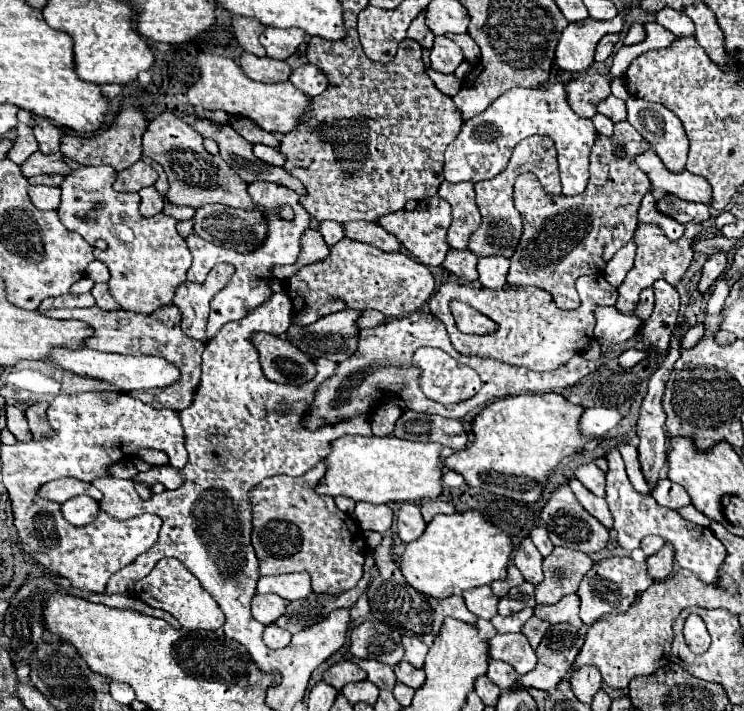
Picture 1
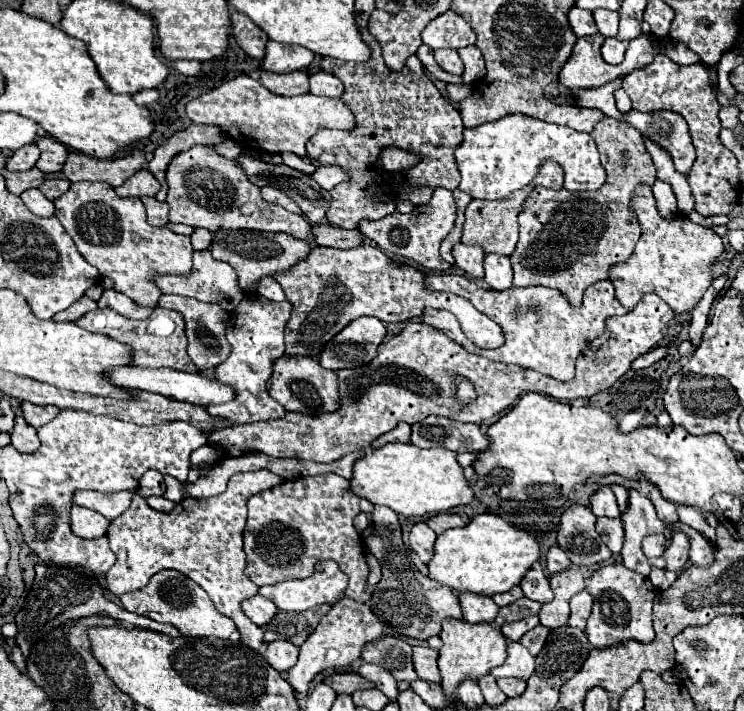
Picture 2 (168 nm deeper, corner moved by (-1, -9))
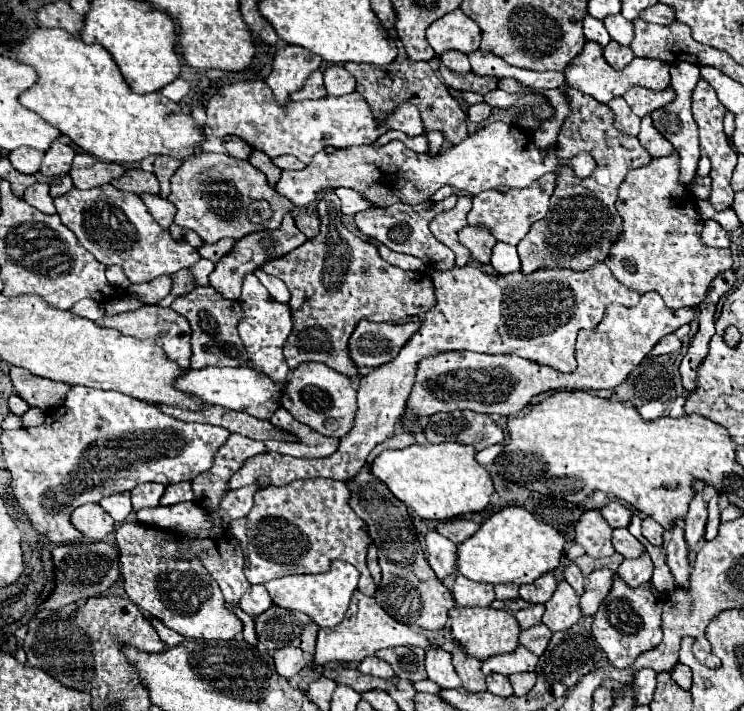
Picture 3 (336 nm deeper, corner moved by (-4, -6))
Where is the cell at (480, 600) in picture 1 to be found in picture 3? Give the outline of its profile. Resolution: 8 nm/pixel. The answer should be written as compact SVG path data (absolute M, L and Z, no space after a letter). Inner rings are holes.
M457 576L453 584L453 596L457 606L461 608L477 608L477 606L485 608L491 606L491 602L495 600L495 592L491 584L479 584L465 576Z

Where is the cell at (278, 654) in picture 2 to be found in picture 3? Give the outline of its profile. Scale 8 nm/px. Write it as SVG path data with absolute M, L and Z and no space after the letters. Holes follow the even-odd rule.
M283 646L283 648L277 648L275 654L273 654L273 660L275 660L275 668L277 672L283 676L283 678L291 678L295 676L297 672L301 672L305 666L307 666L307 658L303 654L303 650L295 648L295 646Z

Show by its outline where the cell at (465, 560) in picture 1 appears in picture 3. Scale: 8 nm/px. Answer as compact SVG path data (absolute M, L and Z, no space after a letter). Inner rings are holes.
M507 506L489 516L481 530L471 538L457 544L455 574L463 574L469 580L485 584L531 584L541 574L559 566L565 538L545 522L535 520L525 508Z

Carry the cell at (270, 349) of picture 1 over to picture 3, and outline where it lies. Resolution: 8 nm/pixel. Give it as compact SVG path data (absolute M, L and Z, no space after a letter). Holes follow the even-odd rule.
M303 362L303 366L297 366L289 376L281 406L287 408L295 420L307 424L319 434L343 438L353 426L353 418L357 410L355 394L357 394L355 384L345 374L339 374L337 370L331 370L329 366L323 366L319 362L313 364Z

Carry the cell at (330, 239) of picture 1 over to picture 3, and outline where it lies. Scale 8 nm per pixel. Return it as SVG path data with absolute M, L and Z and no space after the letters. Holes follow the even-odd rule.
M207 150L199 152L197 156L191 156L177 168L177 172L171 176L169 200L177 208L175 224L195 230L201 236L201 240L205 240L205 242L217 242L225 236L239 240L251 232L279 228L283 222L283 216L293 212L293 204L287 198L273 192L273 188L267 182L267 176L261 170L253 168L247 160L239 160L239 158L227 156L227 154L215 154L215 152L207 152Z

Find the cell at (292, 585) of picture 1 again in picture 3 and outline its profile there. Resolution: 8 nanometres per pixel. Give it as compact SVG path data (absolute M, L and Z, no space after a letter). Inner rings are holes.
M335 560L331 570L325 574L309 574L309 576L283 576L265 584L271 600L287 610L299 610L311 616L317 626L335 626L343 620L353 590L357 588L359 572L355 566L343 560Z

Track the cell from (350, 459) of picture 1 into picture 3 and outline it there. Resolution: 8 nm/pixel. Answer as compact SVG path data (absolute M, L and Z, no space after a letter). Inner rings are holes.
M427 442L411 444L401 450L385 450L373 460L371 474L387 484L395 498L427 520L449 520L465 512L479 512L489 504L493 492L491 476L475 460L475 448L465 444Z

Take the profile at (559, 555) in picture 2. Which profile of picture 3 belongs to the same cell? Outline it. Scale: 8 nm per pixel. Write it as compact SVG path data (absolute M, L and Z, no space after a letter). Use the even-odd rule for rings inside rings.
M571 562L571 564L567 564L567 566L565 566L563 574L565 574L565 580L575 588L575 592L577 592L577 594L583 594L585 580L583 580L583 574L581 574L579 566L577 566L575 562Z

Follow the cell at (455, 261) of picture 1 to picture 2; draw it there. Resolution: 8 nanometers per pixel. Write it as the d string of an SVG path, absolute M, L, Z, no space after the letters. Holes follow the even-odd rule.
M456 243L452 249L452 255L456 259L456 267L460 267L468 277L482 279L484 277L484 249L480 245L464 245Z

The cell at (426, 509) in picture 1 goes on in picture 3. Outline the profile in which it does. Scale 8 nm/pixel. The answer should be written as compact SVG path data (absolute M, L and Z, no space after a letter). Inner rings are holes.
M455 518L455 520L447 520L447 522L437 522L437 532L443 534L445 538L449 538L451 542L459 544L463 540L467 540L473 532L479 530L479 524L473 520L465 520L465 518Z

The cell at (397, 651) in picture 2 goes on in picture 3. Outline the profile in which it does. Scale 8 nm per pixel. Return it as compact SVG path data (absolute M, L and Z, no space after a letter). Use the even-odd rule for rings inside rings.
M399 646L399 648L387 648L387 650L379 650L377 652L379 658L383 658L385 662L391 664L391 668L395 670L395 674L403 680L409 682L417 682L417 680L425 680L425 650L423 648L415 648L415 646Z

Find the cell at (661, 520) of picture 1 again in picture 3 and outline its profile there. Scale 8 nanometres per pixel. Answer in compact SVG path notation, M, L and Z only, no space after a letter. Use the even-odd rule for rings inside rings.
M643 552L639 558L623 560L617 574L629 584L629 586L641 586L651 580L653 574L653 562L647 552Z

